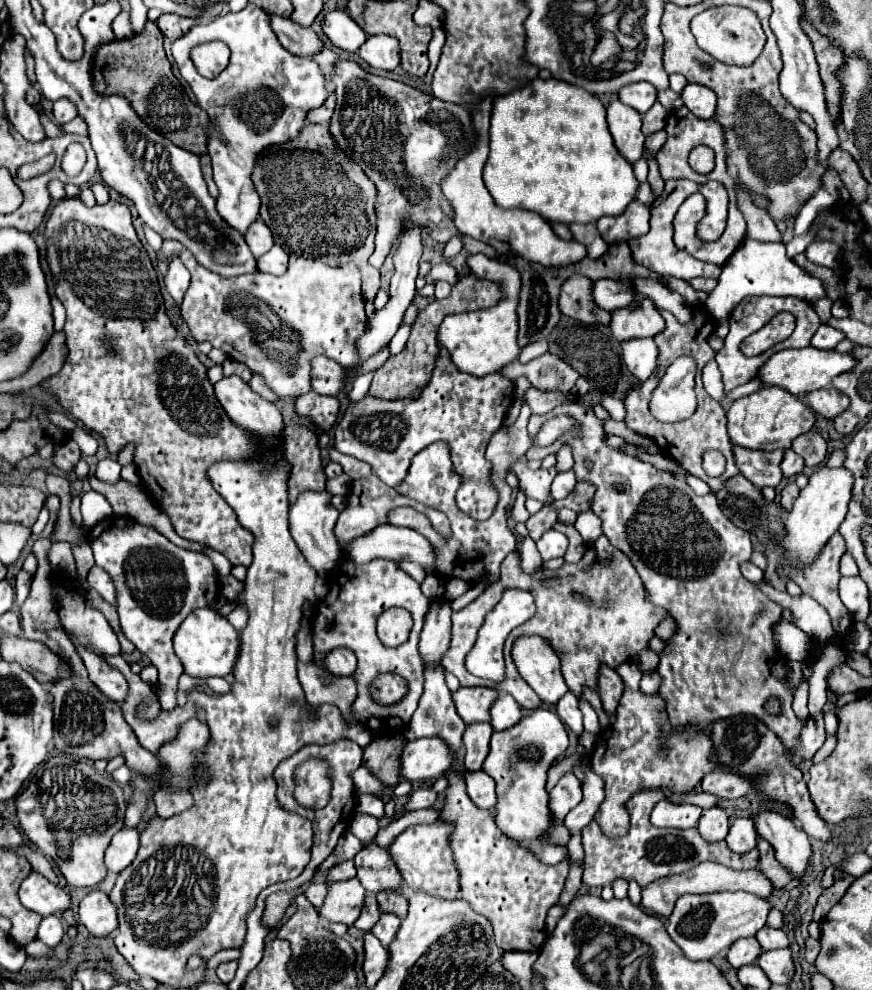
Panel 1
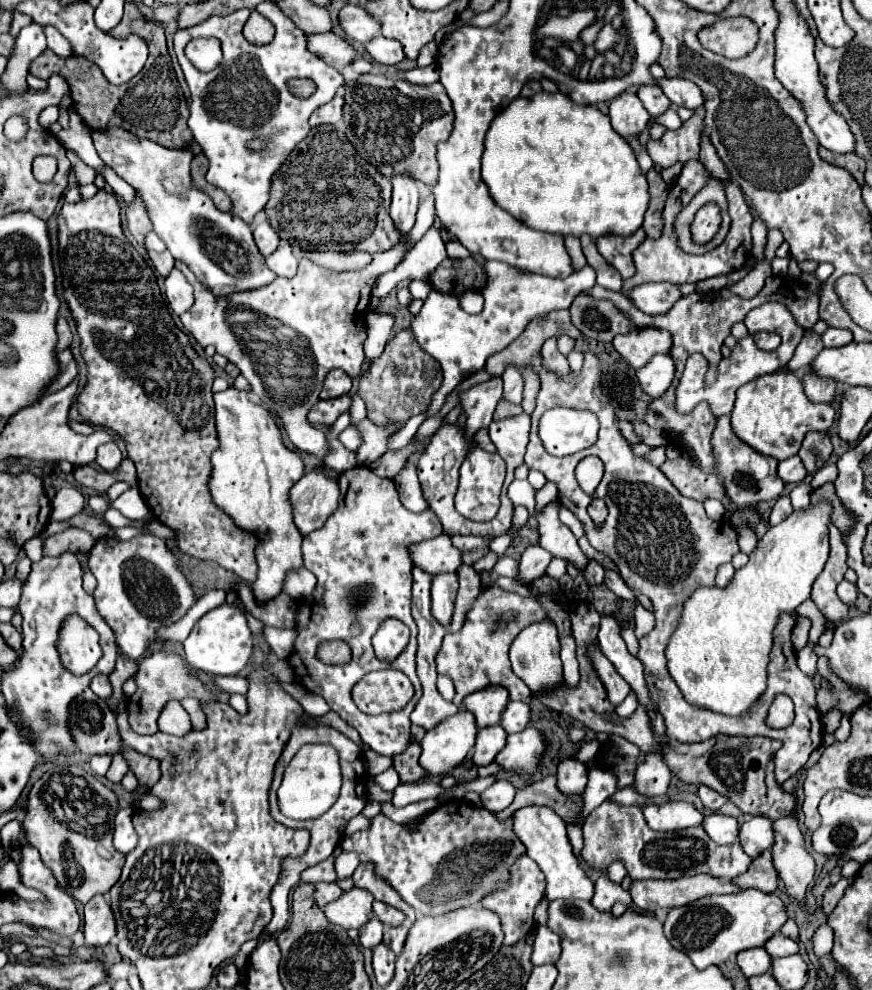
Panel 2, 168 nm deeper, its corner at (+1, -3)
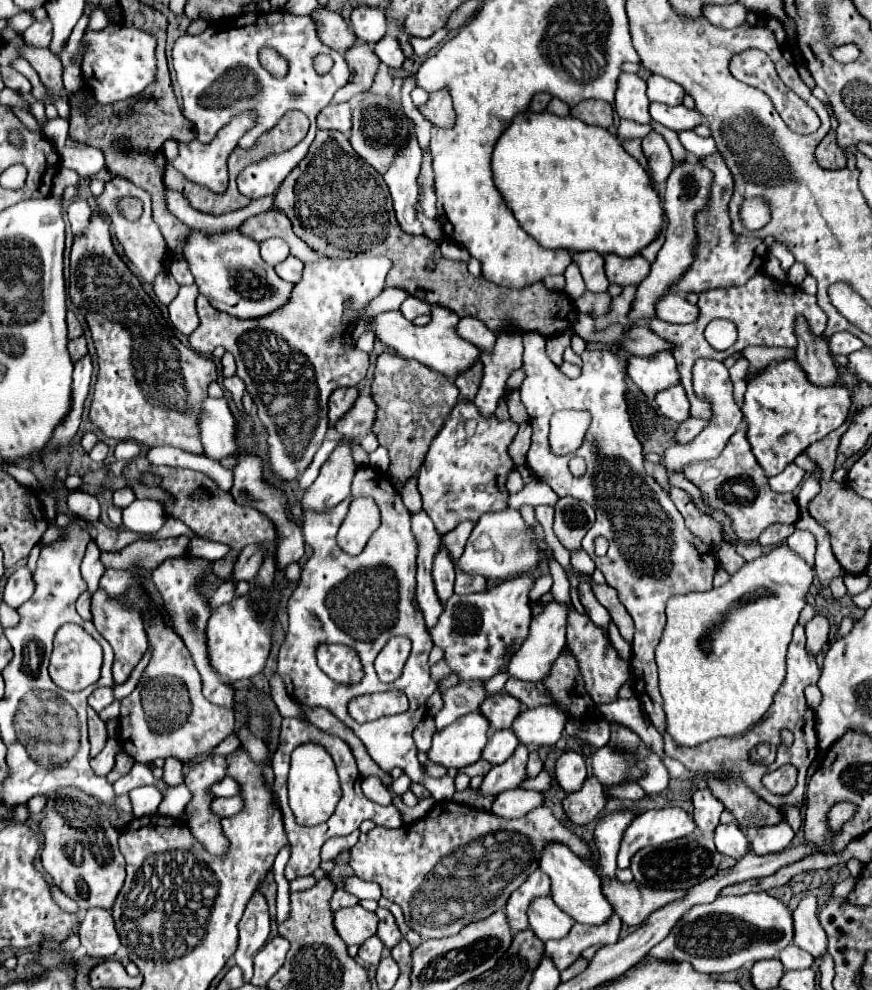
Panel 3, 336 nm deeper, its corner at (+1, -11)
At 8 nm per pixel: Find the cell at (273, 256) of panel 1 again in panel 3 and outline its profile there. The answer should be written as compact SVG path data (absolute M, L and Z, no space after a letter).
M289 255L285 261L281 261L277 267L275 267L277 275L285 281L291 281L291 283L297 283L301 281L301 273L303 273L303 261L299 261L297 257Z

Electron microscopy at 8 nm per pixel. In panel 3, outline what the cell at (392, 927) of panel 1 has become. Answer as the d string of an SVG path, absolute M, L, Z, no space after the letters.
M401 939L397 945L395 945L395 949L391 951L391 955L393 955L393 959L399 963L399 967L401 967L401 971L405 971L407 967L409 967L409 963L411 963L411 945L405 941L405 939Z

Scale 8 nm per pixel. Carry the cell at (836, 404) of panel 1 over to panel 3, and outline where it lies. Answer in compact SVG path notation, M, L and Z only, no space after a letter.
M795 317L795 333L797 333L797 353L795 359L807 373L809 381L815 385L833 385L837 375L837 367L831 359L829 345L825 337L813 335L805 317Z

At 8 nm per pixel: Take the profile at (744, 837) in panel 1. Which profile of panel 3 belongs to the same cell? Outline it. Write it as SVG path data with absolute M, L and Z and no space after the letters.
M781 821L777 825L769 825L769 827L759 827L755 839L751 841L751 847L757 855L767 855L767 853L775 853L775 851L785 851L791 843L791 839L795 837L791 825L787 821Z

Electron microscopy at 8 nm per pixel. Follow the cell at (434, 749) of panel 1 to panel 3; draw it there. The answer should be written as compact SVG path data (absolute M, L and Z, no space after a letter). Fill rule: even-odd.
M479 711L457 719L447 729L435 733L433 747L427 753L431 761L443 767L467 767L481 759L481 753L489 739L489 721ZM467 763L467 765L457 765Z

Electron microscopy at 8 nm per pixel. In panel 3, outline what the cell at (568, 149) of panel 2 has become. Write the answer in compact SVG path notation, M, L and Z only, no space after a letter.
M523 113L523 115L517 115L517 119L513 119L513 123L509 125L509 129L499 137L497 145L495 145L495 151L493 151L493 177L495 177L495 185L497 189L501 191L501 195L505 197L509 209L515 213L517 221L521 223L521 227L537 241L541 243L543 247L561 247L561 249L569 249L569 251L587 251L587 249L593 249L601 255L609 255L609 253L615 253L619 257L635 257L639 255L649 243L653 243L665 223L665 211L663 211L663 199L661 195L655 191L655 187L651 185L651 177L647 175L647 171L641 167L641 163L631 157L619 143L619 139L615 135L611 135L607 129L601 129L601 127L591 127L591 125L585 125L583 121L575 119L575 117L557 117L557 115L551 115L551 113Z

